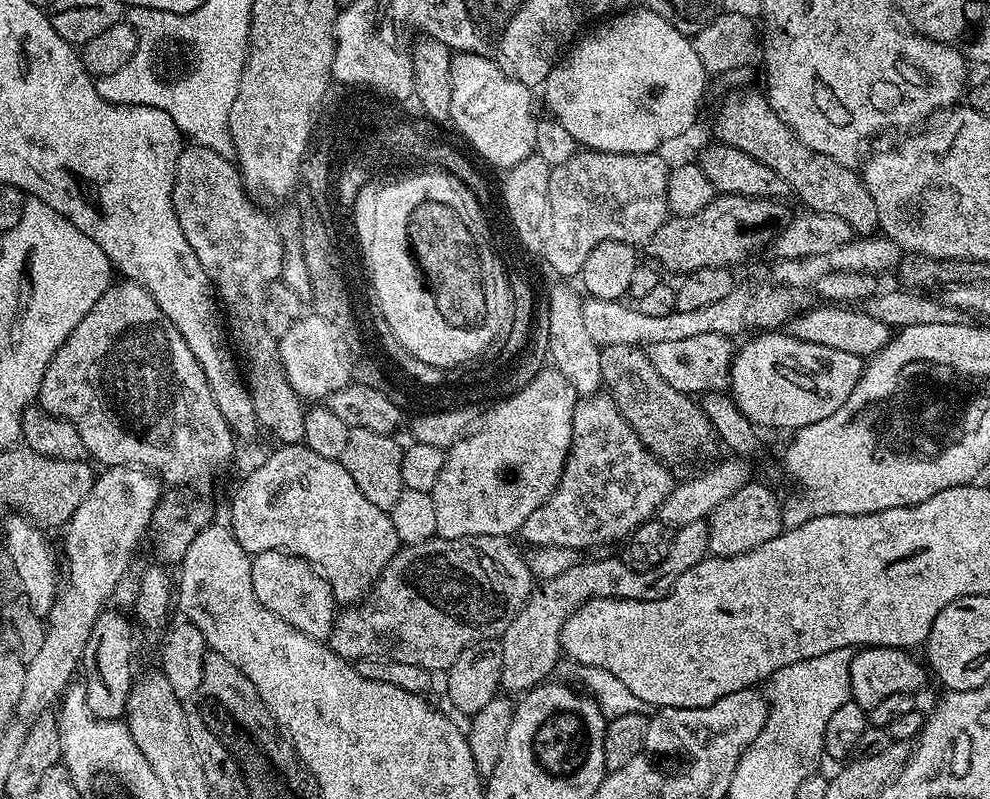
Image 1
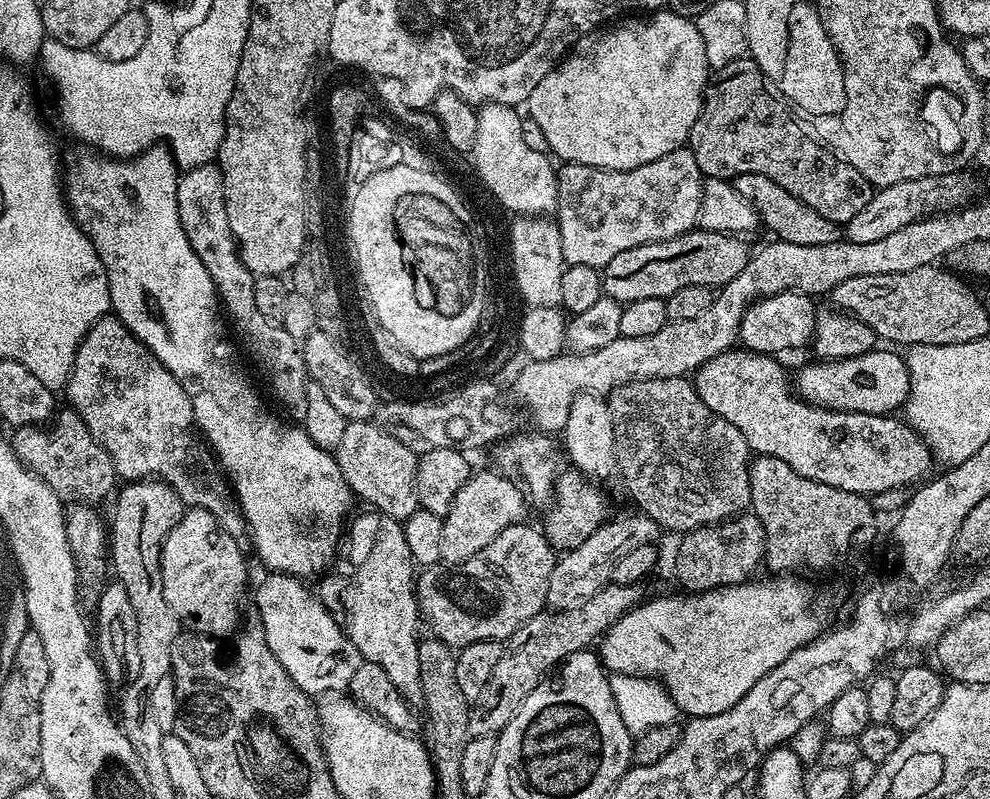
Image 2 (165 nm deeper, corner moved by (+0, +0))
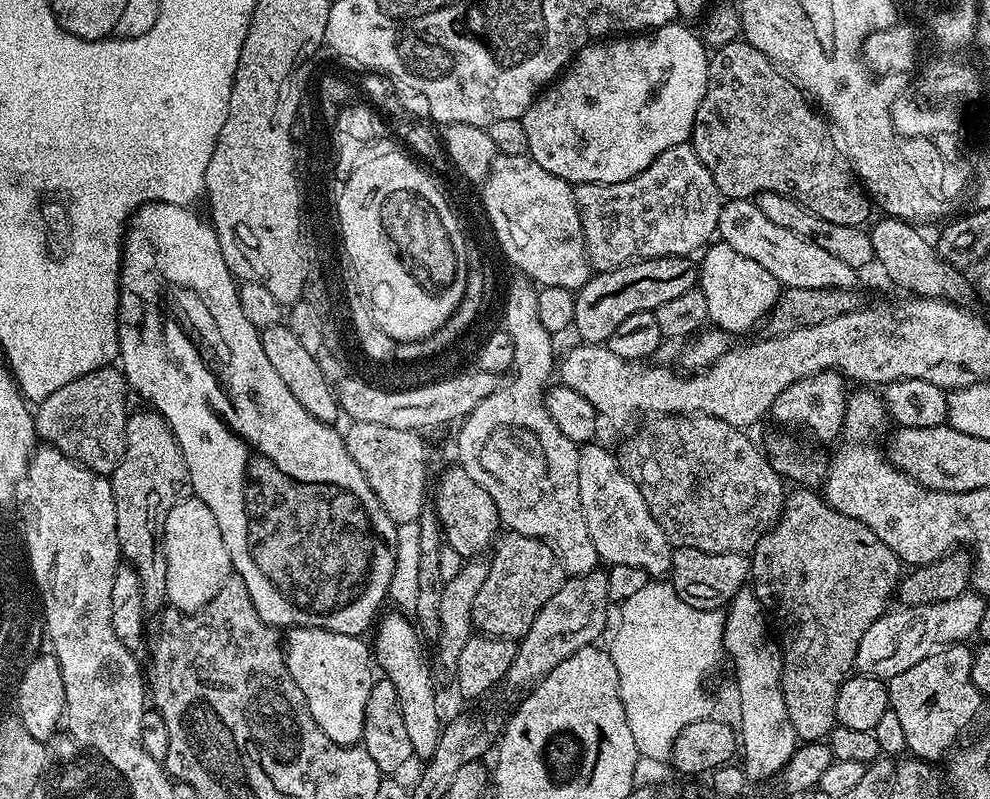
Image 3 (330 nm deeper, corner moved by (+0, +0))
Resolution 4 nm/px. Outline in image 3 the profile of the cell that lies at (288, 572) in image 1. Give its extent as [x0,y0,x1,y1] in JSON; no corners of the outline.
[283,628,374,746]

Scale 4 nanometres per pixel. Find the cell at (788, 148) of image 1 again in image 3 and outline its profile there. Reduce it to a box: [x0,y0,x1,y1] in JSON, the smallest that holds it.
[690,39,874,228]

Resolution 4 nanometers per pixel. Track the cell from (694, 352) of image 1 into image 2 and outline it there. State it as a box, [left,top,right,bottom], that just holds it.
[694,350,934,498]

